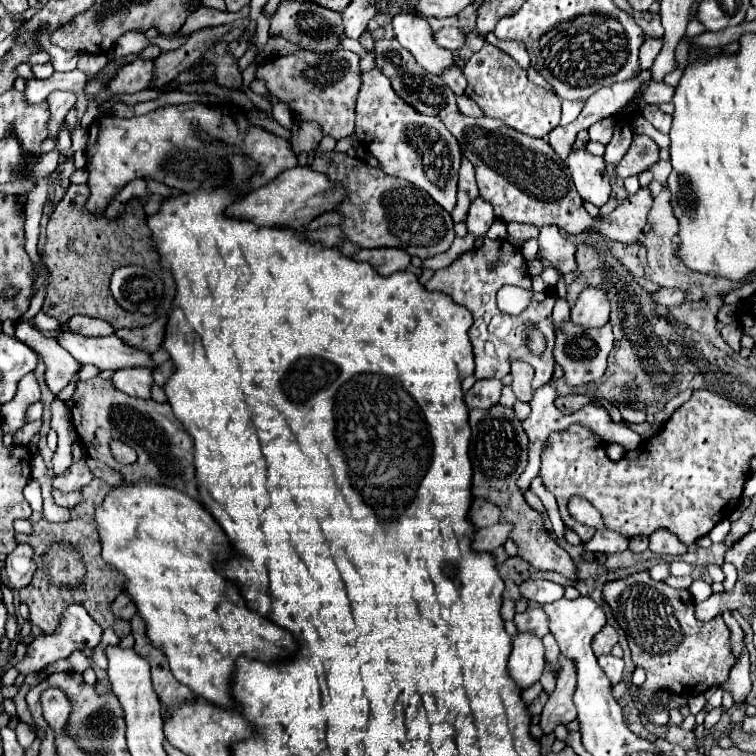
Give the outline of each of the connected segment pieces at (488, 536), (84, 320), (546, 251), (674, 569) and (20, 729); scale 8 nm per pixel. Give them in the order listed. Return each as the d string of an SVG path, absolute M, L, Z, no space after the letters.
M496 523L492 527L478 529L476 539L472 543L472 549L476 549L476 551L494 551L496 547L504 545L510 539L508 533L512 533L512 523Z
M74 315L72 319L66 321L66 325L62 325L64 329L72 329L76 333L82 335L90 335L90 337L106 337L106 335L114 335L114 329L102 321L102 319L94 319L94 317L84 317L84 315Z
M554 225L542 227L538 243L540 243L540 257L544 261L550 261L560 273L572 273L576 269L574 261L576 247L572 245L572 241L564 237L560 229L556 229Z
M672 561L670 563L670 573L672 575L692 575L694 569L696 569L696 565L690 565L686 561Z
M18 723L18 727L16 727L16 737L18 737L20 747L22 747L22 749L28 749L28 747L34 743L36 733L34 733L34 729L28 727L26 723Z

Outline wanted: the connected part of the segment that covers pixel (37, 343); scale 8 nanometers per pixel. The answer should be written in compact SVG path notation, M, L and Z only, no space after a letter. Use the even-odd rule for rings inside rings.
M28 321L18 323L16 337L24 341L34 353L40 355L40 359L46 365L46 373L44 373L46 385L54 395L58 395L74 377L74 373L80 369L80 363L66 349L62 349L56 339L42 335Z

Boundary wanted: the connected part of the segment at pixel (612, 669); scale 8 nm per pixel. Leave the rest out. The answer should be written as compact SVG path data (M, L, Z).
M604 655L598 659L598 663L612 683L622 681L622 673L624 673L624 661L622 659L618 659L614 655Z

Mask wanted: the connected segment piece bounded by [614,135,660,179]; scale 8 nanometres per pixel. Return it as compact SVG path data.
M634 135L628 153L622 157L622 161L618 165L614 165L616 175L620 179L624 179L624 177L646 171L650 165L654 165L658 161L658 151L660 151L660 147L650 137Z

